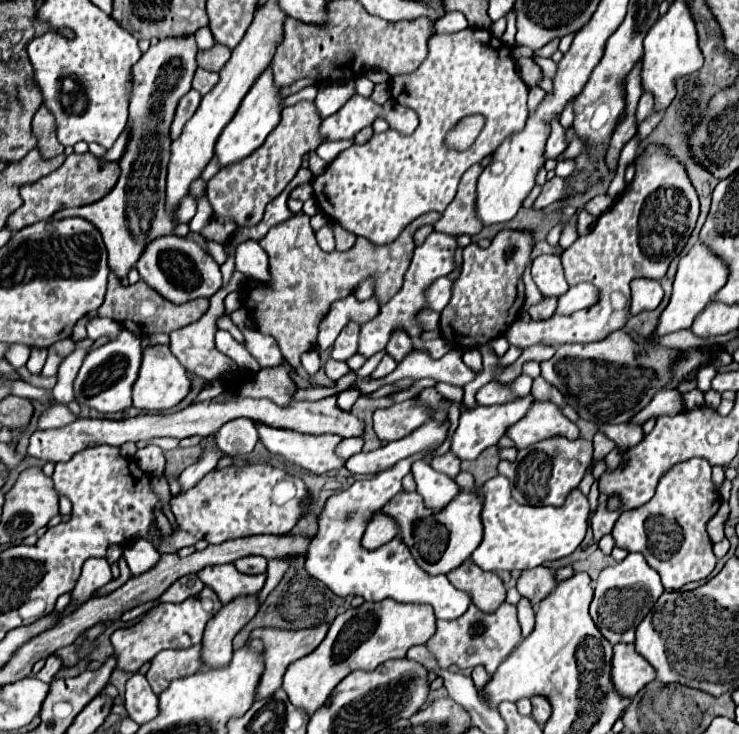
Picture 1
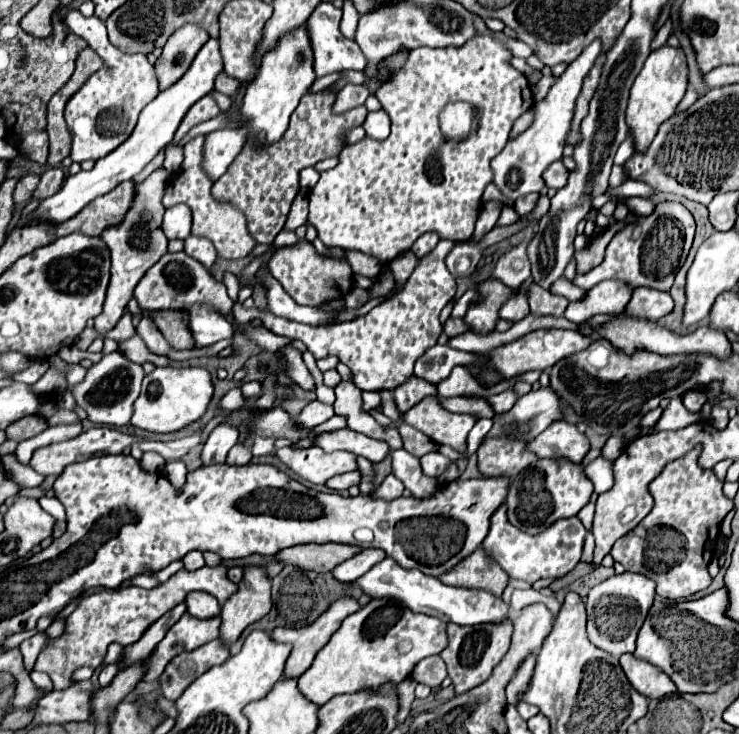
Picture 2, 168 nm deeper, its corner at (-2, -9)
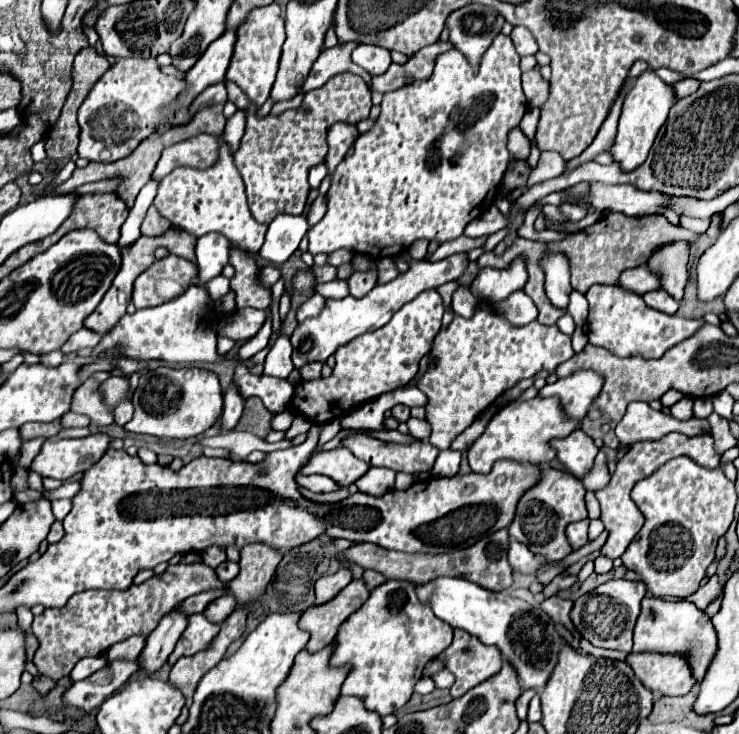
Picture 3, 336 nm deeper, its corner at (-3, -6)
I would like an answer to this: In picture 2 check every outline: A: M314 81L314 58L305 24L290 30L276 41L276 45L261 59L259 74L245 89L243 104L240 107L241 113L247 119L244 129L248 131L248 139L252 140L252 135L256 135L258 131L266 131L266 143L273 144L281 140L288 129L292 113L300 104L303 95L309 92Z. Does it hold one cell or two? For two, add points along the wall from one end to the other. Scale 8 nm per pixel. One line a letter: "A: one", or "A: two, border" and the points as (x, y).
A: one

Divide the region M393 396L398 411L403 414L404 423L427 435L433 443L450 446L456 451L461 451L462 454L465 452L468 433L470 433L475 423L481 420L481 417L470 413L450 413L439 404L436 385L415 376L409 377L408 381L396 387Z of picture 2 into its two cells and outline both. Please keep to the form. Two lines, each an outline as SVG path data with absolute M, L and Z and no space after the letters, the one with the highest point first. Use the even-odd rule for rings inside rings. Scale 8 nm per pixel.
M413 376L396 387L393 396L398 411L403 414L413 409L414 405L422 401L422 399L428 396L437 396L437 388L436 385Z
M428 396L413 409L403 413L403 422L427 435L433 443L465 452L467 437L481 417L474 414L450 413L439 404L437 396Z

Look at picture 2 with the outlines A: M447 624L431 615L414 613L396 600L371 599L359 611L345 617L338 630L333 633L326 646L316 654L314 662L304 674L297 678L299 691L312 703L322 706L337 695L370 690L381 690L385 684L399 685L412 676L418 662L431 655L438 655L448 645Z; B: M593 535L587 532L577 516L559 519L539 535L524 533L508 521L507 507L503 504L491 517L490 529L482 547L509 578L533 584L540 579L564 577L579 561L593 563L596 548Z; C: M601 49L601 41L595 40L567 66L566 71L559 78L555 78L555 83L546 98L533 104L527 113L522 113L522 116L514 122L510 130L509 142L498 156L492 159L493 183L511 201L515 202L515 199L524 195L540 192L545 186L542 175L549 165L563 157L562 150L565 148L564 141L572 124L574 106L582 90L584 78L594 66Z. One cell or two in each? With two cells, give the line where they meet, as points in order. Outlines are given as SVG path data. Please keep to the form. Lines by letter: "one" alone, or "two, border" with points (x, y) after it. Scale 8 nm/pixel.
A: one
B: two, border (587, 532), (581, 547), (582, 551), (579, 557), (581, 560)
C: two, border (535, 104), (533, 120), (529, 127), (509, 140)

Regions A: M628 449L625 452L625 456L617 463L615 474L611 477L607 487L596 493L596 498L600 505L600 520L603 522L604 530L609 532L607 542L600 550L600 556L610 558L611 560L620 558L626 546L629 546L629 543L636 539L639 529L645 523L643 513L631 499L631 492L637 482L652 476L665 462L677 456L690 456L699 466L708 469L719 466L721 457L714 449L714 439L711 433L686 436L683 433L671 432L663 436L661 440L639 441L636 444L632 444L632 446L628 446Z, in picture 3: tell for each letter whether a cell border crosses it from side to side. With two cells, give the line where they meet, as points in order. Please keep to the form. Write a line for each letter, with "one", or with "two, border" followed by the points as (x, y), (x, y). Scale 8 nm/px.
A: one

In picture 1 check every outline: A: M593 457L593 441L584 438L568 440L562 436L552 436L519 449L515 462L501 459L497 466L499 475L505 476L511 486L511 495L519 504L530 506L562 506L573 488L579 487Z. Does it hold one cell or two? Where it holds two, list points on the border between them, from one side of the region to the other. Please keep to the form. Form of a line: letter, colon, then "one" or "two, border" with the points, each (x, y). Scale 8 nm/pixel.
A: one

